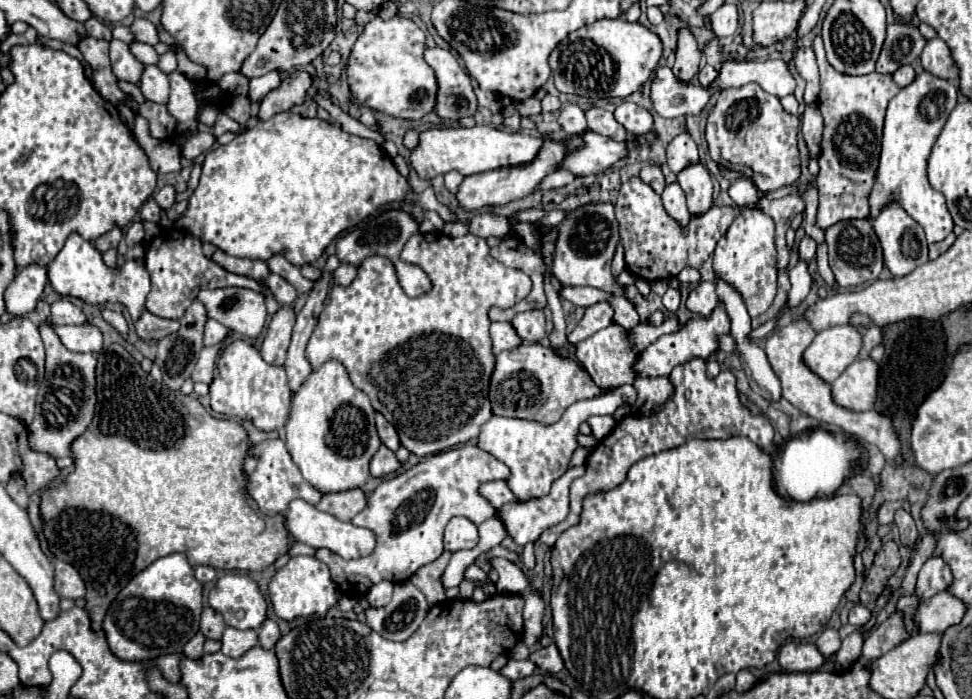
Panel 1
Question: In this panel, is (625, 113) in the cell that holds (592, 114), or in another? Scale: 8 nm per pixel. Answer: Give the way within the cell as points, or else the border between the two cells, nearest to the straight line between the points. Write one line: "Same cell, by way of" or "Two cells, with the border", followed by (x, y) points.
Two cells, with the border (614, 113), (615, 119), (621, 125), (623, 125), (623, 127), (625, 127), (625, 129), (627, 129), (627, 131), (634, 137)

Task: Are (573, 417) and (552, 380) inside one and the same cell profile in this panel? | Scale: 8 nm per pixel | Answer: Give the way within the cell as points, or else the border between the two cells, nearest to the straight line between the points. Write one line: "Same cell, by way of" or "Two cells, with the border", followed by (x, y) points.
Two cells, with the border (494, 416), (528, 419), (550, 425), (559, 421), (565, 409), (573, 405), (573, 403), (600, 397), (604, 394)

